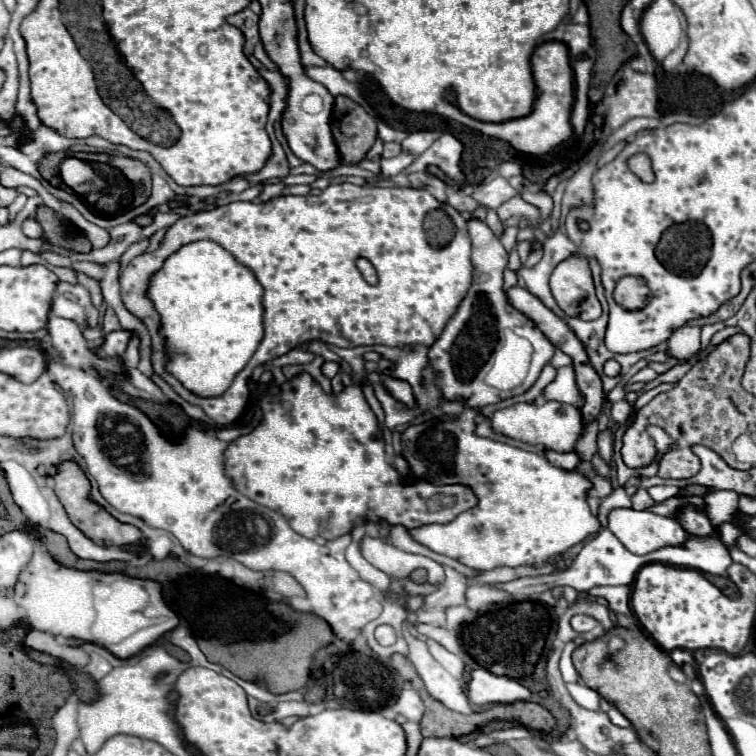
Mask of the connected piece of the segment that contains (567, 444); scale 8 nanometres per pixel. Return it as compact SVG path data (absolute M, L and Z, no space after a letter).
M545 401L543 405L517 403L503 411L495 411L495 415L491 417L491 423L497 433L503 433L511 439L517 439L529 445L545 445L547 449L553 449L559 453L575 451L575 443L585 429L583 415L579 413L579 409L573 405L563 405L559 401Z

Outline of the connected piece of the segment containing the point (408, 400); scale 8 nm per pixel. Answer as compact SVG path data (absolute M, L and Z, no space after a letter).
M383 375L383 383L385 383L385 387L389 389L389 393L391 393L395 399L403 401L403 403L405 403L405 405L409 405L409 407L413 407L413 405L415 405L413 395L411 395L411 387L409 387L405 381L391 379L389 375Z

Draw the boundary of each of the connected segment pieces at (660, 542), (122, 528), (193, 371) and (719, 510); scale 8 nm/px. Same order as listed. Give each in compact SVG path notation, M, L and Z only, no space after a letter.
M613 509L609 513L609 529L637 555L651 553L665 545L681 545L689 537L675 519L655 515L649 509Z
M65 461L57 467L55 475L55 493L61 499L69 519L75 527L79 527L89 539L93 539L97 545L135 545L141 541L141 531L133 525L117 521L107 509L103 509L99 503L91 499L91 483L83 469L75 461Z
M195 241L183 245L177 253L173 253L161 271L157 271L151 279L149 295L155 303L155 309L161 315L161 321L171 317L183 317L183 325L163 325L161 335L167 339L167 349L171 359L167 369L191 391L201 397L221 395L233 381L233 377L247 365L251 355L255 353L259 341L263 339L263 289L255 275L237 263L231 253L227 253L221 245L213 241Z
M713 491L705 495L705 507L707 515L713 525L721 525L725 521L731 521L737 515L737 493L731 491Z

